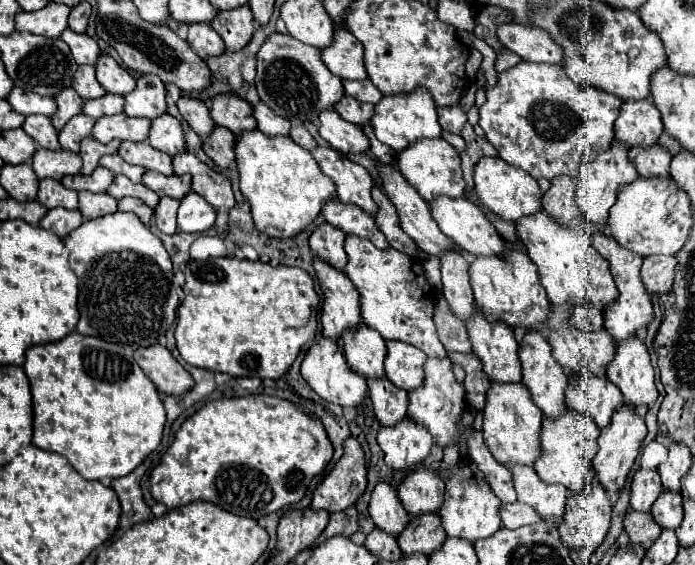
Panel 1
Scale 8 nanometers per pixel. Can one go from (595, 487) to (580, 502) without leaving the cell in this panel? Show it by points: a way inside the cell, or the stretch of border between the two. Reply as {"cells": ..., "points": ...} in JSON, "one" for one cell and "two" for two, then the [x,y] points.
{"cells":"one","points":[[592,502]]}

